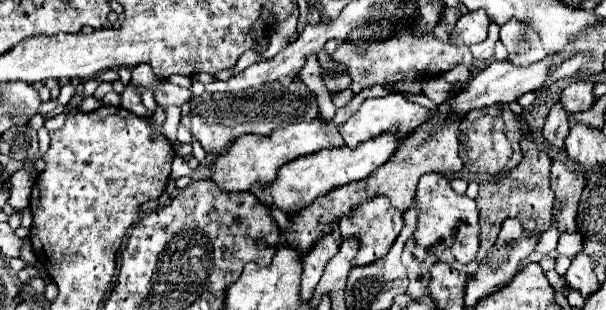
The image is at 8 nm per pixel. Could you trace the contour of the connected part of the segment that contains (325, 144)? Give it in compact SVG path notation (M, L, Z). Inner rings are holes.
M317 118L313 124L289 124L283 130L277 130L271 138L263 138L263 136L239 136L237 140L233 140L233 144L229 148L225 148L225 152L217 154L213 158L213 172L211 172L211 180L219 186L219 190L223 192L245 192L251 190L251 186L255 182L259 182L261 186L269 186L275 176L277 170L301 156L319 152L323 148L333 148L333 146L343 146L343 140L339 136L339 128L329 122L329 124L321 124L321 120Z

